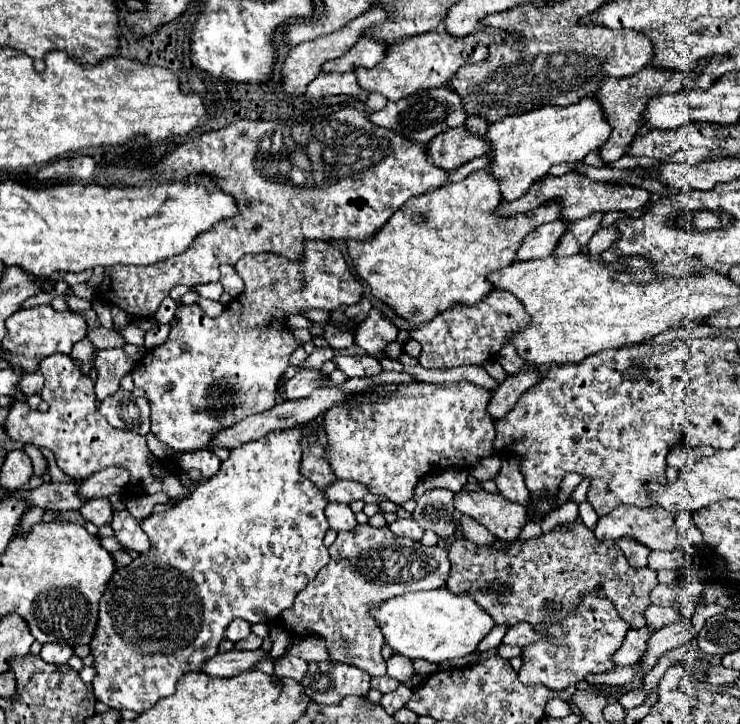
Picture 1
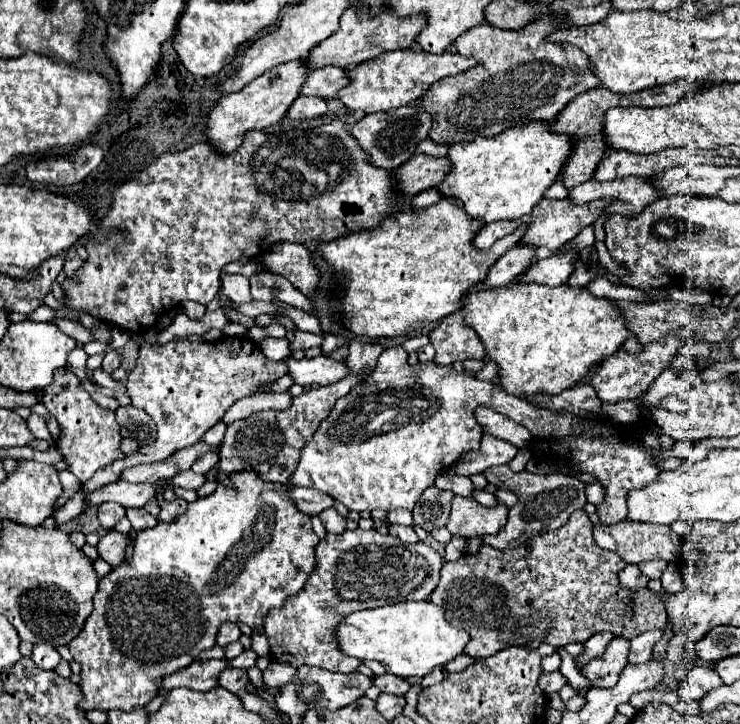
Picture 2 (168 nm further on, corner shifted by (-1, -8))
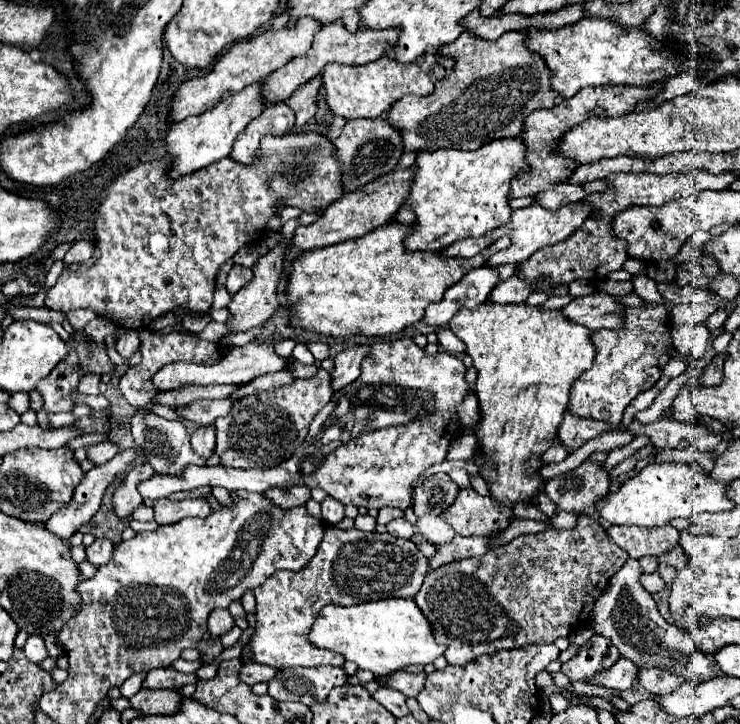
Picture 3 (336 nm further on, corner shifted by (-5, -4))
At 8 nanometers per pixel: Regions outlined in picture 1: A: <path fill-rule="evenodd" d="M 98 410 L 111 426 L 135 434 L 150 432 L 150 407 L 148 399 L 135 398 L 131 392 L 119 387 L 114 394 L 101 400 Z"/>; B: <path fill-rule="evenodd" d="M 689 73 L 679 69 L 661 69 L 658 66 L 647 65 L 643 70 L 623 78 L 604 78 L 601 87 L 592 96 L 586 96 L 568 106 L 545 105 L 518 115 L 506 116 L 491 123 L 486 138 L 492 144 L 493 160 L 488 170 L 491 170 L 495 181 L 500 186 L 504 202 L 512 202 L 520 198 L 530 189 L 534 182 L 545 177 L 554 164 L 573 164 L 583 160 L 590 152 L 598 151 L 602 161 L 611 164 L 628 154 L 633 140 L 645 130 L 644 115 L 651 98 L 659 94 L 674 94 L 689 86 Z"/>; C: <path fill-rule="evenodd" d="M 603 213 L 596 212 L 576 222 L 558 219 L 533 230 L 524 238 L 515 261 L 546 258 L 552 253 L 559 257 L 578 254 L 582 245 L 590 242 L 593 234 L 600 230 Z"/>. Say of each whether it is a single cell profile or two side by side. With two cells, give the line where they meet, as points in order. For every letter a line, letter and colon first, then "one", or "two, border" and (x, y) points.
A: one
B: two, border (594, 95), (602, 105), (602, 112), (611, 129), (608, 139), (597, 150)
C: two, border (570, 223), (554, 248), (554, 252)

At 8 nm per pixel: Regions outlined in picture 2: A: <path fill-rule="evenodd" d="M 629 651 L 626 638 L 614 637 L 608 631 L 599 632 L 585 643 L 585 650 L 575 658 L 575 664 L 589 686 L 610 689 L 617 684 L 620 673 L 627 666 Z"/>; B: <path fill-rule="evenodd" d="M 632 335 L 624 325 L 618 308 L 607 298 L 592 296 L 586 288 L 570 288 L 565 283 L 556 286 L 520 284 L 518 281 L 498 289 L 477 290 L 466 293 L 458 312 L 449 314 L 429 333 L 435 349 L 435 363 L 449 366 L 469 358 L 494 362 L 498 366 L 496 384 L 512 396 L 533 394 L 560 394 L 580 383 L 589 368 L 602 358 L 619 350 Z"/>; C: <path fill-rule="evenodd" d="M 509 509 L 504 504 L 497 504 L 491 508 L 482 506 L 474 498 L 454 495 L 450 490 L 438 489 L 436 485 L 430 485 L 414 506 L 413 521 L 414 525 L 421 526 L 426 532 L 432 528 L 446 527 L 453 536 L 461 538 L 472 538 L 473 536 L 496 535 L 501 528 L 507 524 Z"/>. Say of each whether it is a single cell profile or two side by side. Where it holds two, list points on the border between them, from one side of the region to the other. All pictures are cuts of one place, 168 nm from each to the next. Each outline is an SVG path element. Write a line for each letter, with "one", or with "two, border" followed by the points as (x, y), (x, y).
A: two, border (614, 637), (600, 654), (595, 655), (584, 665), (578, 667)
B: two, border (458, 312), (459, 319), (474, 332), (482, 344), (483, 358)
C: two, border (455, 495), (450, 503), (446, 526)

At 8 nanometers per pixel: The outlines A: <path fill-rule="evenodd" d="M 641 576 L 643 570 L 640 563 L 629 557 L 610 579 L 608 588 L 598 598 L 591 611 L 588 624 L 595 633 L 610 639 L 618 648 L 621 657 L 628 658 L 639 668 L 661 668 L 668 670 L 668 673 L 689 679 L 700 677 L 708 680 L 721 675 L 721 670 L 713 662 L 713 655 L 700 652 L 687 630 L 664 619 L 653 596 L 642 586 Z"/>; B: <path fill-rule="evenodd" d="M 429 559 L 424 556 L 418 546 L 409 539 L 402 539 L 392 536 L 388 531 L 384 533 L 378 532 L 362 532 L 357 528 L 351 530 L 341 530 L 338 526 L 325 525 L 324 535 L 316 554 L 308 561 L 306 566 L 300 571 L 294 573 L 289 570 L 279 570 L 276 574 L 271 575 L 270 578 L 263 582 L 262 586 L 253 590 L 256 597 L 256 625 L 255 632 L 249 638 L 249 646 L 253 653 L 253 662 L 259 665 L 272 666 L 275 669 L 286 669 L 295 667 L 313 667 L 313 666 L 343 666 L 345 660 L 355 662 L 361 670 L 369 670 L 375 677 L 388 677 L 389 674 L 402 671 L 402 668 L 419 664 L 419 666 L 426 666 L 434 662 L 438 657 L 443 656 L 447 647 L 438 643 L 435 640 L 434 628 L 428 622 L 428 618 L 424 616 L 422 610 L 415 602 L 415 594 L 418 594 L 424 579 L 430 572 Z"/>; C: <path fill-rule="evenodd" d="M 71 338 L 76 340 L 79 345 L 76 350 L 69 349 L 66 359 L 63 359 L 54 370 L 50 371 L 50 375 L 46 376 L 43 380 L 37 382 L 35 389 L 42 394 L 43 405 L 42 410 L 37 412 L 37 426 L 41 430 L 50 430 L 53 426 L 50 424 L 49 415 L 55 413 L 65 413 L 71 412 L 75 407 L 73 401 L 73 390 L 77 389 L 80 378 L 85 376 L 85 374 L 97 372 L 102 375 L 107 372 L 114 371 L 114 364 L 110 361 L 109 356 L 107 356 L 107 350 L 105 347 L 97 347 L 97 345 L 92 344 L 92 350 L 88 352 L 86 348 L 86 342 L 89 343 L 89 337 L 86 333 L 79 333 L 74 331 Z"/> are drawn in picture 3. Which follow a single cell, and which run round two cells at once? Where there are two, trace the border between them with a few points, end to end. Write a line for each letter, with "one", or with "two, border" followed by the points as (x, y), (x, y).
A: one
B: two, border (414, 598), (388, 597), (345, 606), (326, 605), (310, 626), (308, 639), (345, 659)
C: one

